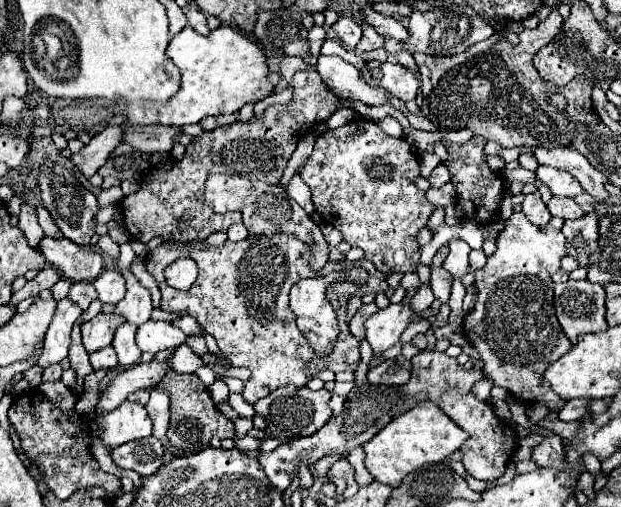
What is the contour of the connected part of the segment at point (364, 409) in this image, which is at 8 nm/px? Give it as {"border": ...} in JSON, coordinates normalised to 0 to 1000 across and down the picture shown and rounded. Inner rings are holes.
{"border":[[[678,692],[662,708],[662,716],[665,716],[662,748],[649,763],[604,763],[594,755],[588,755],[581,763],[568,763],[565,775],[559,779],[556,807],[549,811],[549,819],[527,830],[527,838],[520,838],[510,854],[504,854],[501,862],[472,866],[465,874],[456,874],[440,893],[420,890],[414,905],[420,909],[433,949],[446,964],[459,968],[469,953],[469,937],[485,917],[485,901],[491,901],[491,913],[501,917],[527,893],[546,890],[549,897],[559,897],[565,886],[581,882],[585,874],[601,866],[636,822],[655,815],[659,807],[671,803],[678,791],[688,791],[688,787],[704,795],[742,846],[749,846],[755,854],[752,874],[746,874],[739,886],[742,909],[746,909],[752,933],[775,949],[804,945],[804,937],[813,929],[813,917],[829,890],[833,858],[824,840],[807,834],[797,822],[797,815],[784,791],[778,795],[762,779],[765,755],[781,748],[778,736],[771,728],[752,732],[749,724],[742,724],[736,716],[736,708],[726,708],[717,696],[700,696],[700,692]]]}

